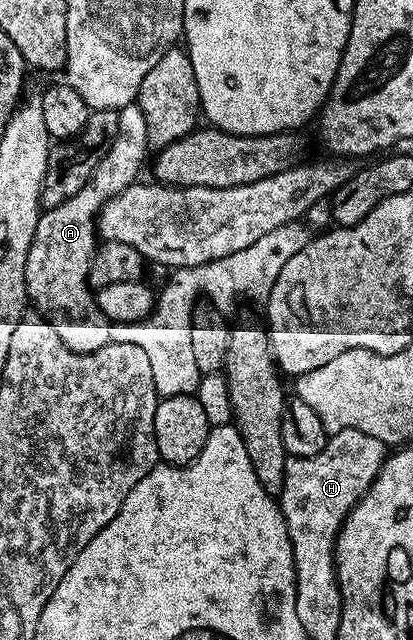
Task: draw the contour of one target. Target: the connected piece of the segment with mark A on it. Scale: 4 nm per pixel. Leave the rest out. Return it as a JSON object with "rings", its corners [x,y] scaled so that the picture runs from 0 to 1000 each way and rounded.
{"rings":[[[329,158],[283,173],[288,208],[269,233],[230,261],[230,270],[153,320],[133,320],[102,328],[75,389],[65,395],[61,416],[61,458],[73,475],[90,478],[87,491],[111,498],[143,520],[143,533],[162,539],[179,553],[220,552],[249,545],[249,539],[274,534],[269,514],[274,506],[240,483],[228,450],[215,445],[215,422],[225,395],[240,384],[235,366],[235,334],[262,311],[298,302],[320,286],[334,284],[341,259],[351,255],[351,241],[366,236],[356,214],[356,183],[337,170]]]}

